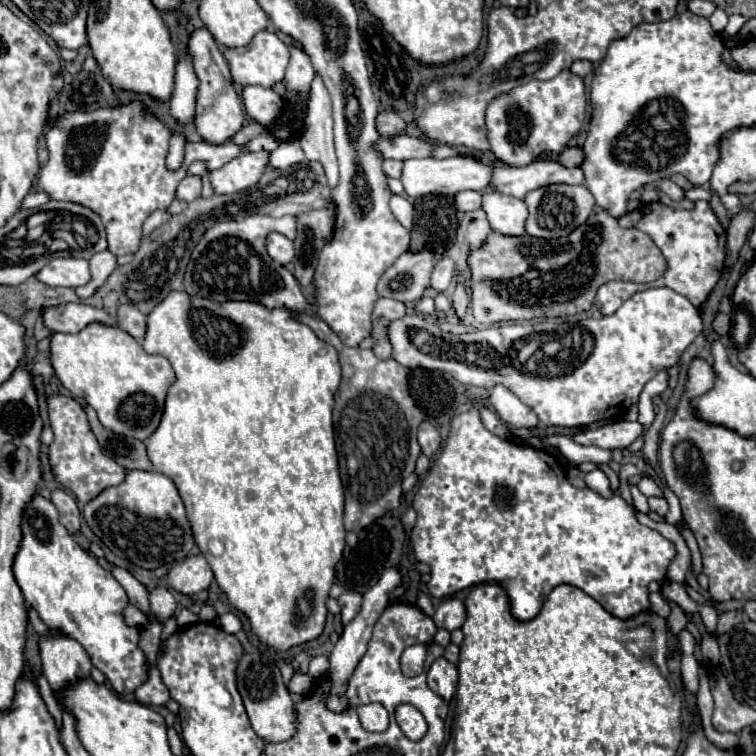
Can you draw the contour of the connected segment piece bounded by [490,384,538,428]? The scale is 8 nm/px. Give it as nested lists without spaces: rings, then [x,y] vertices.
[[[498,384],[498,386],[494,386],[490,390],[490,404],[494,406],[498,416],[506,424],[512,424],[512,426],[518,426],[518,428],[534,428],[534,426],[538,426],[536,414],[514,392],[510,392],[502,384]]]

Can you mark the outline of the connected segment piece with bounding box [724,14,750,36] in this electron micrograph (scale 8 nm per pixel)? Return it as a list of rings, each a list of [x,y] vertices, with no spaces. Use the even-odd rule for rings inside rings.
[[[732,14],[730,20],[728,20],[728,26],[726,26],[726,32],[724,32],[724,34],[726,34],[726,36],[738,34],[748,20],[750,20],[750,18],[746,18],[746,16],[742,16],[742,14]]]

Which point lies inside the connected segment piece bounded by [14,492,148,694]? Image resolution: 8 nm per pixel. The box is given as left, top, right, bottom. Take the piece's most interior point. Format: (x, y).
(72, 593)

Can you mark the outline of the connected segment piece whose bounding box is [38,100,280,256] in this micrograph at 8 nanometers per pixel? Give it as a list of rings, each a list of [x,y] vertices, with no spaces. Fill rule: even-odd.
[[[140,100],[92,112],[62,112],[56,124],[46,132],[50,160],[40,172],[38,186],[48,192],[52,200],[78,202],[100,214],[108,234],[108,250],[116,256],[134,254],[142,240],[144,220],[152,212],[168,208],[178,182],[186,176],[192,162],[200,160],[212,172],[244,150],[274,150],[280,144],[266,134],[254,138],[246,148],[230,140],[224,144],[186,142],[186,162],[182,162],[182,170],[166,170],[170,134],[174,134],[174,130]]]

